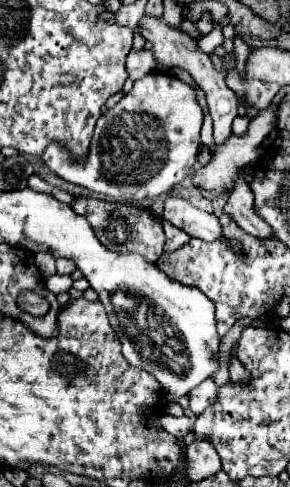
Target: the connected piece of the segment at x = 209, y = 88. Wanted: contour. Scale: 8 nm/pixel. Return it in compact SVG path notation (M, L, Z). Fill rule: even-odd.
M142 17L140 21L142 25L142 35L144 39L148 39L154 47L152 47L152 53L154 53L154 59L158 63L158 67L162 69L174 69L174 67L180 67L180 69L186 69L192 79L204 89L206 93L206 99L208 99L208 107L210 107L210 117L214 121L214 141L216 143L226 143L226 139L230 139L232 135L232 121L236 119L238 115L238 97L234 95L234 91L230 91L226 87L226 81L224 81L224 73L218 71L210 57L200 51L200 47L196 45L194 39L190 39L186 33L178 31L178 29L172 29L168 27L162 19L152 19L152 17Z

